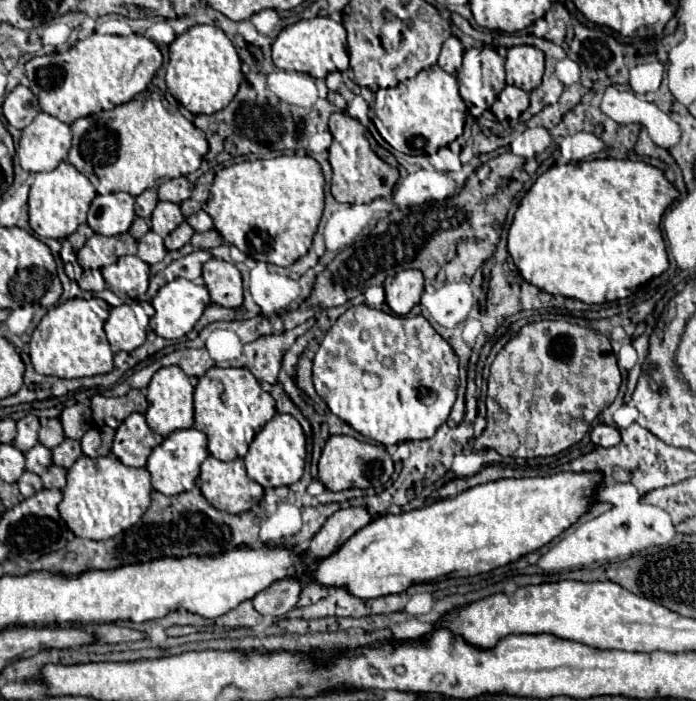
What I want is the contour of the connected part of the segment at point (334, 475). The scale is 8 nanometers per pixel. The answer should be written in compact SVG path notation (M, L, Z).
M333 436L327 440L319 460L319 480L327 490L339 492L347 488L375 488L381 492L393 474L393 460L379 444L359 442L353 436Z

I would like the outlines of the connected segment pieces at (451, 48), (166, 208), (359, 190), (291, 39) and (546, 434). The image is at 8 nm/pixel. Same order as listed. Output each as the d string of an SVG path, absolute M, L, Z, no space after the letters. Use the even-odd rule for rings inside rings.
M455 36L447 38L441 50L441 56L439 56L439 66L445 72L455 74L461 68L461 58L463 58L463 44Z
M159 202L157 208L153 210L153 216L151 216L151 230L165 238L165 236L167 236L169 232L173 232L183 220L185 220L185 218L183 218L183 214L181 214L181 210L179 210L179 204Z
M337 112L329 120L329 130L333 134L333 144L329 148L329 162L333 168L331 194L337 202L349 204L369 204L375 198L391 198L393 186L399 180L399 170L383 162L369 146L365 138L365 128L347 112Z
M317 16L311 20L301 20L283 28L273 42L273 62L277 68L287 72L305 72L313 78L325 78L329 72L345 72L349 68L349 54L347 54L347 32L343 24L327 18Z
M539 320L523 326L517 338L509 340L497 354L487 390L487 428L475 438L475 450L493 448L501 456L555 456L577 444L589 430L591 422L613 404L621 386L621 372L609 338L579 324Z

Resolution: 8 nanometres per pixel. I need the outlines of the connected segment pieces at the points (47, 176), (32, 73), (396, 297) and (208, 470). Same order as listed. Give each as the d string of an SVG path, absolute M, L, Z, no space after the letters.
M61 162L51 172L39 172L33 176L31 192L29 192L29 226L39 238L55 238L65 240L69 234L77 230L77 226L85 224L85 216L91 200L95 198L93 184L75 170L69 162Z
M95 32L79 40L67 54L31 58L25 64L25 74L29 78L29 90L37 96L41 110L71 124L77 118L113 110L129 102L147 88L161 62L163 56L159 48L147 36L109 36Z
M403 270L395 276L389 276L383 284L383 290L389 308L395 314L405 316L415 304L419 304L423 294L423 274L419 270Z
M207 456L201 464L201 492L211 506L229 514L247 512L263 498L263 488L247 476L243 458L221 462Z

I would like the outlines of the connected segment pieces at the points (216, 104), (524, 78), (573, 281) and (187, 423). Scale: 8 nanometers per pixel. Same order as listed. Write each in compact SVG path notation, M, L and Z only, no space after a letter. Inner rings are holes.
M193 26L185 34L177 36L169 46L167 88L177 102L181 102L191 114L215 114L223 110L239 90L243 80L241 60L235 46L221 28Z
M513 46L507 52L507 84L525 92L535 90L543 76L543 52L535 46Z
M585 160L551 166L523 196L509 228L509 254L521 276L537 288L575 298L585 304L603 304L627 298L647 280L661 276L669 262L661 234L661 218L679 196L665 174L641 160Z
M165 366L155 372L151 384L147 386L147 400L149 410L145 412L145 418L153 432L169 436L175 430L193 426L193 386L179 366Z

